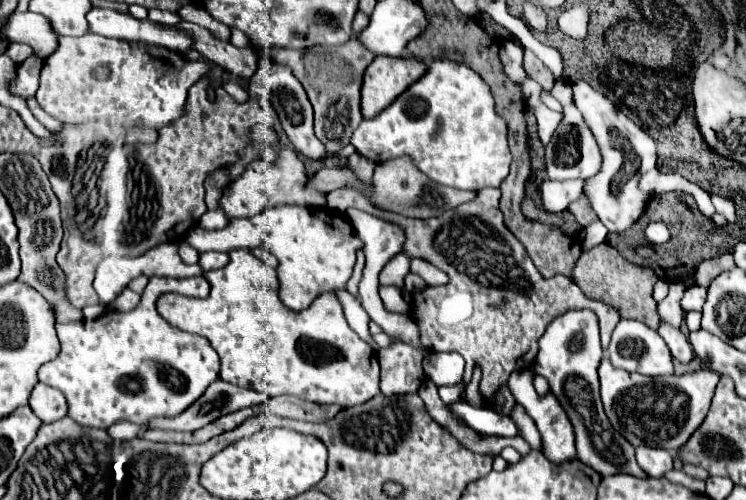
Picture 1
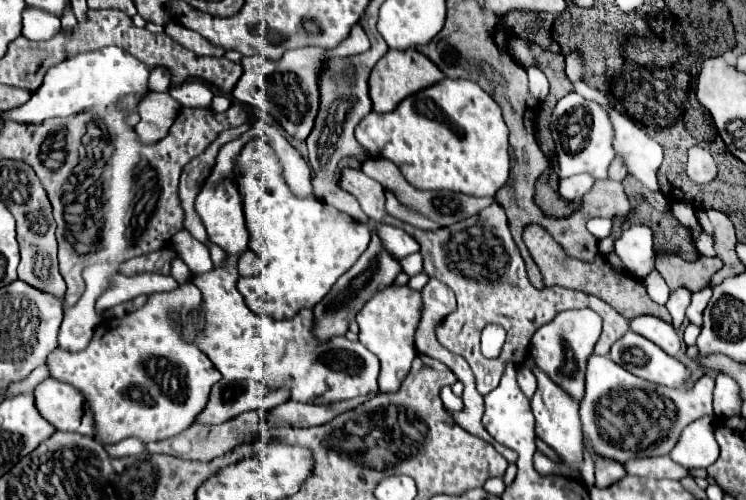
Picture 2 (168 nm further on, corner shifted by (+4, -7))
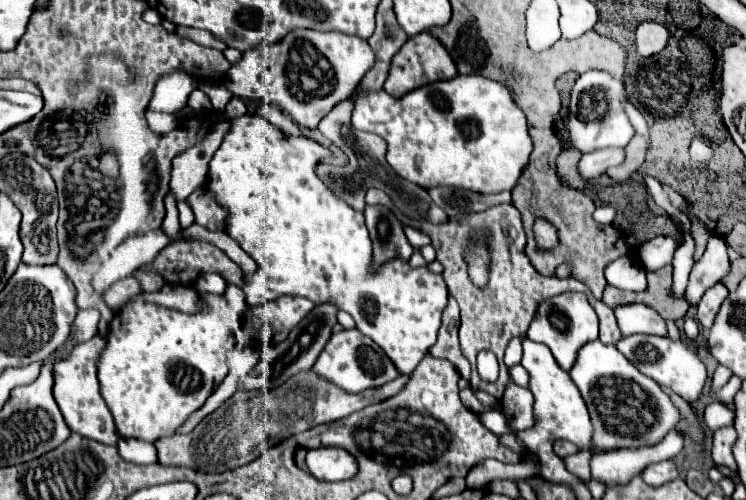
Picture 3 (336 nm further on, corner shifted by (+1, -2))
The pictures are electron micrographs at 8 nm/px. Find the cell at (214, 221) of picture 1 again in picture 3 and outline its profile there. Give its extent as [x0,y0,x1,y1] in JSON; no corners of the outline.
[98,282,248,443]

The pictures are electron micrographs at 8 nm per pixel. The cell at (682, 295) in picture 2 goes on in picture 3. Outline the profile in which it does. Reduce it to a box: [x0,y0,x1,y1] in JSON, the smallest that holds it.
[686,237,730,305]

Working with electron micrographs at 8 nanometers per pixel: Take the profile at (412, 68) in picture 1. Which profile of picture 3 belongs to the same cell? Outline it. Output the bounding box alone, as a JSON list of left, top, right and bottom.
[384,31,458,97]

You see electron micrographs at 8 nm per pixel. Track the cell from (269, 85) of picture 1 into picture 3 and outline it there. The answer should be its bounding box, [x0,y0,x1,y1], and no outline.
[222,29,376,129]

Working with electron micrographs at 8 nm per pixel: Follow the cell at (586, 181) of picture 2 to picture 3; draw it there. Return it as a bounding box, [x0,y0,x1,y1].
[580,147,624,179]

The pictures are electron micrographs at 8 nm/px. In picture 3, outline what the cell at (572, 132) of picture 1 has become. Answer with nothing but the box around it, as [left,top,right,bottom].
[568,69,634,153]

